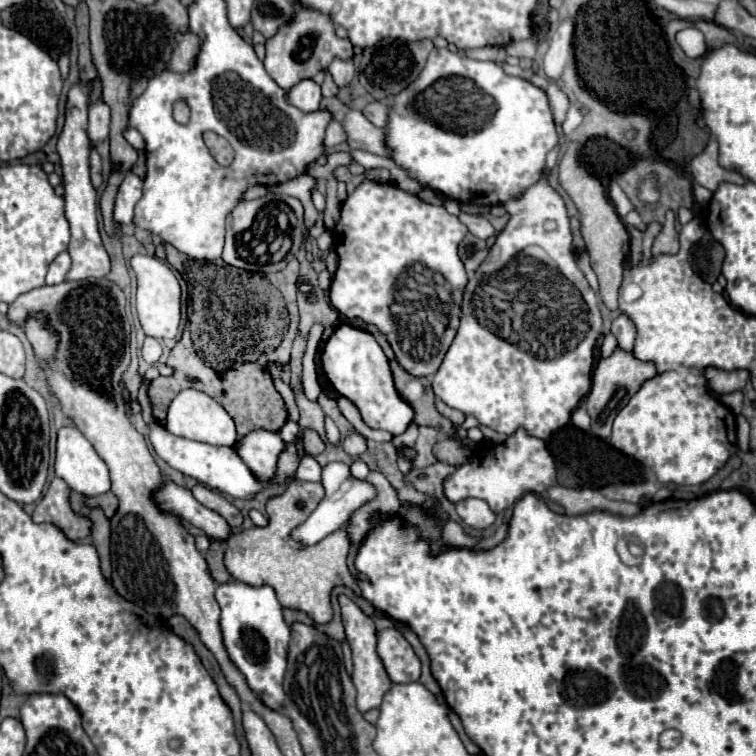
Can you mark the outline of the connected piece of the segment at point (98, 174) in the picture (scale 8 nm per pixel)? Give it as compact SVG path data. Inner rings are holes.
M96 149L90 151L90 177L92 177L92 185L98 189L102 185L102 163Z

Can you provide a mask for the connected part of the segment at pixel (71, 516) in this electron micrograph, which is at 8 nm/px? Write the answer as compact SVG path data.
M54 477L50 481L48 493L40 499L32 517L36 523L46 521L58 525L72 541L84 541L90 537L92 523L88 517L80 517L72 511L68 497L70 497L68 485L60 477Z

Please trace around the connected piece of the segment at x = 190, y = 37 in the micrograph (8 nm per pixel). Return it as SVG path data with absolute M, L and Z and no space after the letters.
M186 33L186 35L178 35L176 41L178 41L178 47L172 53L168 69L170 71L178 71L178 73L190 71L192 69L192 61L198 55L200 39L194 33Z

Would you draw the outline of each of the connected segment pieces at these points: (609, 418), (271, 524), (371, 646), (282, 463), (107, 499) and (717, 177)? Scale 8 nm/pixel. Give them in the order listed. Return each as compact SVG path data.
M616 347L610 357L600 359L594 369L592 389L586 395L586 409L592 417L592 427L590 427L592 433L604 435L604 439L606 439L612 431L612 421L614 421L616 413L628 403L628 399L638 391L638 387L654 375L656 375L656 367L652 365L652 361L636 361L636 357L632 357L632 353L628 353L620 347Z
M294 479L282 495L268 499L266 503L268 525L234 533L226 541L226 555L224 555L226 569L232 573L232 577L236 577L236 581L242 581L246 585L270 585L284 607L308 613L308 617L318 625L328 623L332 619L330 591L336 585L346 585L354 589L356 595L360 595L360 587L346 565L346 555L350 549L350 537L346 527L324 537L324 541L312 547L308 545L300 547L298 541L292 541L292 529L296 529L296 525L306 521L308 513L316 509L322 497L324 497L322 483Z
M346 595L338 597L340 607L342 607L342 623L346 629L346 641L352 649L352 661L354 661L354 673L352 673L352 681L354 687L358 691L358 699L356 705L360 709L360 713L366 713L374 707L380 707L384 693L392 687L392 679L388 677L384 663L380 661L378 653L376 653L376 645L378 645L378 629L372 621L372 617L368 617L352 599L348 599Z
M288 443L286 451L280 455L280 461L278 461L278 471L276 471L276 477L270 479L268 483L282 483L288 475L292 475L298 467L298 457L296 457L296 447L294 443Z
M110 491L104 493L104 495L100 495L100 497L86 499L86 503L88 503L88 505L100 505L100 507L104 507L104 513L106 513L108 517L112 517L114 511L116 511L116 507L118 507L118 499L116 499Z
M710 139L704 153L694 157L690 171L694 175L694 181L700 183L702 187L710 189L710 191L716 191L716 187L722 181L728 181L728 183L734 183L734 185L746 183L740 173L732 173L732 171L718 165L718 143L716 143L716 139Z

